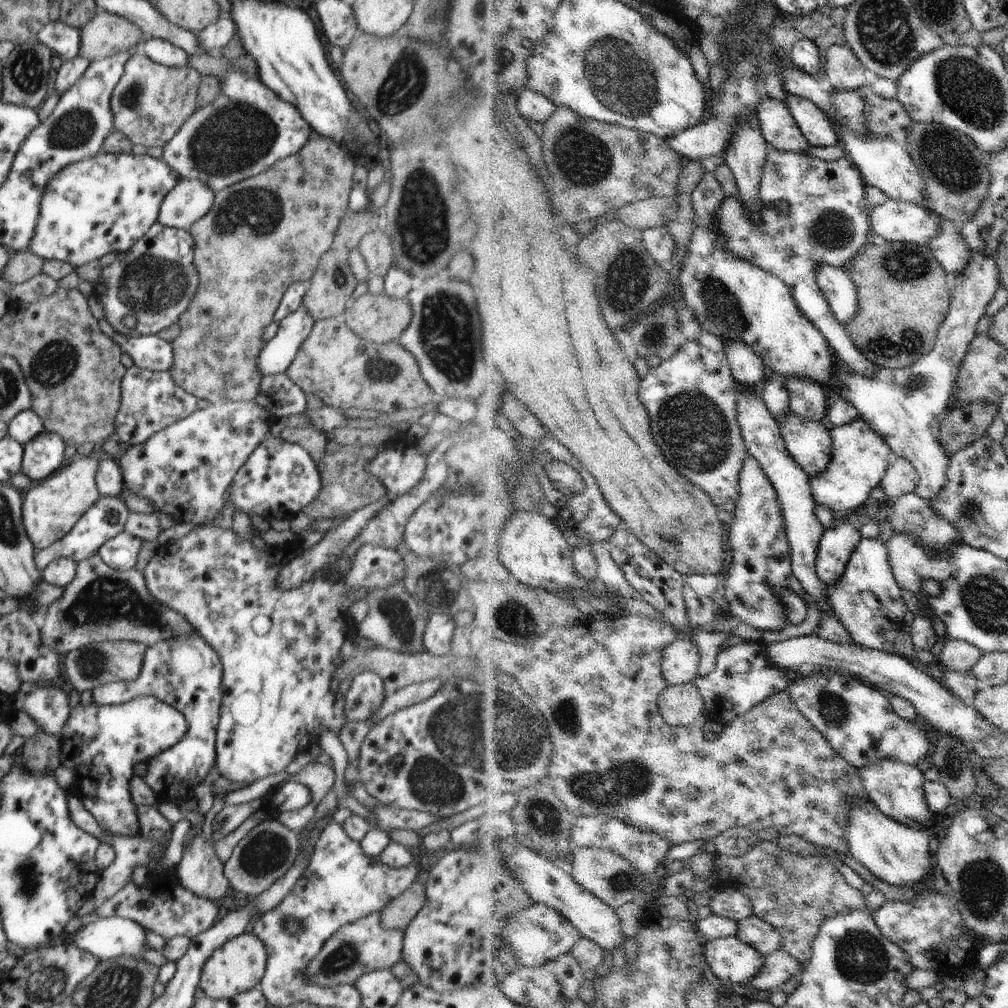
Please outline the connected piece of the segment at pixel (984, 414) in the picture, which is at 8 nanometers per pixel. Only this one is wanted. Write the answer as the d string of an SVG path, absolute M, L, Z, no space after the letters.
M976 402L952 409L936 431L949 456L986 436L999 410L999 404L990 402Z

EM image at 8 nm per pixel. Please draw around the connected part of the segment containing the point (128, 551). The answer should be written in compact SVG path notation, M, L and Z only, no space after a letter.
M122 531L114 538L107 540L100 547L98 554L104 564L107 564L111 569L130 570L136 566L142 542L140 538Z

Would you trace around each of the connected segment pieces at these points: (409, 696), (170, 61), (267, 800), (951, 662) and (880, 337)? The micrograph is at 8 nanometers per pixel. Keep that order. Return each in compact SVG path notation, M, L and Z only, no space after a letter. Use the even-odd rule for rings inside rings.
M428 679L418 683L412 683L404 688L401 688L392 694L392 696L387 696L384 700L384 704L376 710L376 714L367 720L370 724L384 720L389 714L395 713L397 710L404 708L405 706L410 706L431 696L441 687L441 681L439 679Z
M145 38L140 49L150 60L164 66L180 68L189 65L190 55L185 50L161 38Z
M288 782L272 787L262 800L262 809L269 817L280 818L281 812L300 810L312 802L308 786L298 782Z
M948 639L937 658L948 671L970 672L984 656L984 652L968 641Z
M870 242L848 268L851 276L859 284L860 314L852 324L847 324L848 332L855 337L856 344L868 354L868 358L884 369L911 368L924 360L928 352L936 346L939 328L947 319L950 290L946 286L946 272L943 265L930 250L929 244L890 242L882 246Z

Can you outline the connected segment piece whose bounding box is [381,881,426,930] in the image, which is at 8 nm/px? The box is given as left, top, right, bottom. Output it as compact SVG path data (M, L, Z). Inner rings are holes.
M416 881L407 888L398 898L389 902L381 911L381 920L384 928L402 928L420 912L426 904L426 884Z

